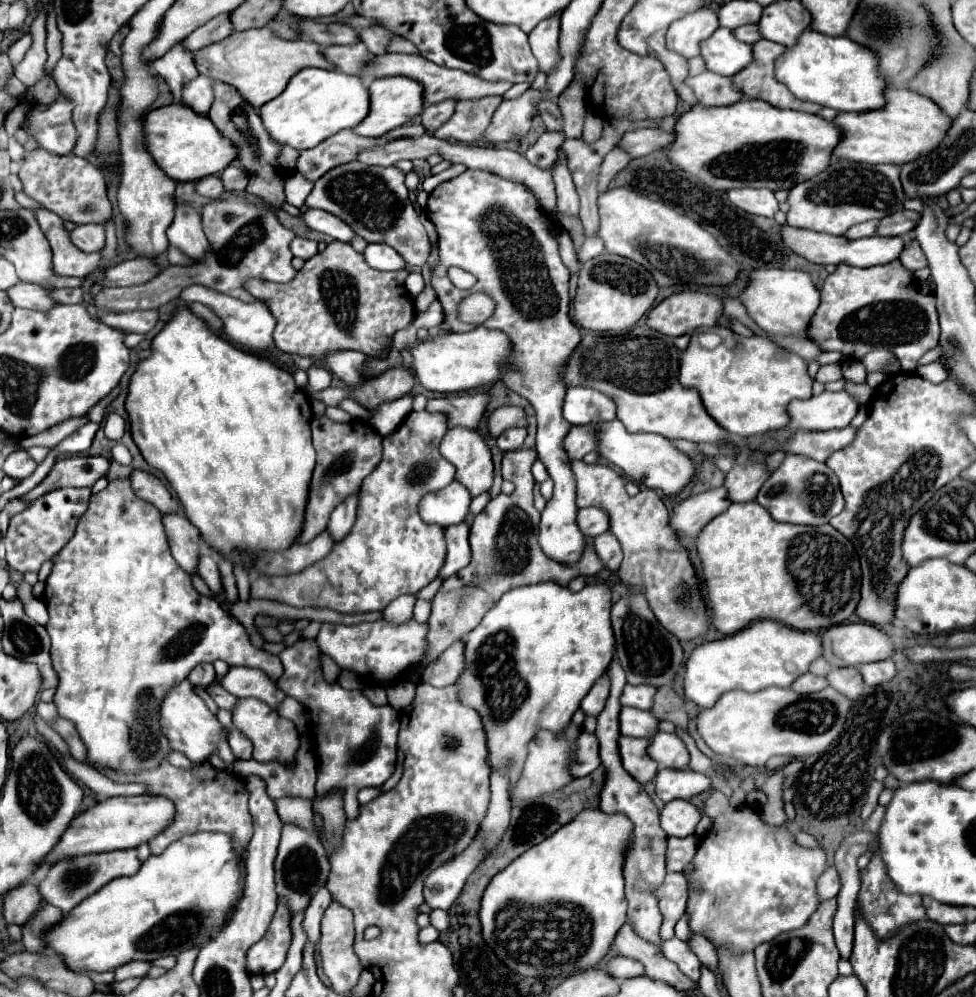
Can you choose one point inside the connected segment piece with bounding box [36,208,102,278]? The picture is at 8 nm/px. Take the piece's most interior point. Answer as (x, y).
(66, 261)

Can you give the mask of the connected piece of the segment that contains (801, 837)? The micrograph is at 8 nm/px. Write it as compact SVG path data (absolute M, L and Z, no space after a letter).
M794 830L794 836L796 836L796 842L800 846L814 846L814 848L822 848L822 844L808 832L802 832L802 830Z

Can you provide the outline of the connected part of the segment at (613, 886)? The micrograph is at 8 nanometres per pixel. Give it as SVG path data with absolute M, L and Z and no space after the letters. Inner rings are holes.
M600 808L582 810L556 834L528 848L498 872L484 890L480 908L484 940L496 956L514 972L532 978L570 976L570 972L596 966L626 922L624 846L628 838L632 838L632 822L622 814L604 814Z

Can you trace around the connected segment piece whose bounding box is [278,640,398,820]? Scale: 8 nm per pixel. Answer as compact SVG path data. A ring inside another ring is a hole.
M298 640L280 652L284 674L278 686L298 702L302 702L312 718L312 734L318 752L318 782L316 792L324 794L330 788L344 788L344 808L348 820L358 812L356 794L368 786L382 786L394 772L396 740L398 740L398 712L392 706L374 706L358 690L344 690L340 684L328 684L322 678L320 650L314 640Z

